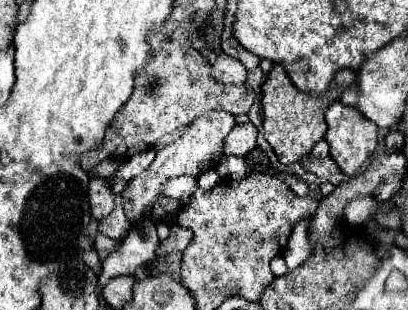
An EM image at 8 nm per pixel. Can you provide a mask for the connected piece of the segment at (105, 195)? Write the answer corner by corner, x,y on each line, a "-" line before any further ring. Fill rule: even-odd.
91,178
89,182
89,206
91,214
97,220
103,220
113,210
113,194
109,190
107,180
103,178

